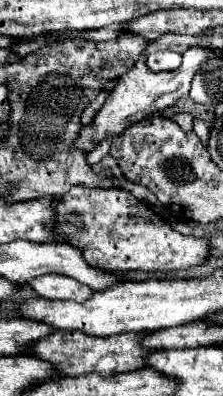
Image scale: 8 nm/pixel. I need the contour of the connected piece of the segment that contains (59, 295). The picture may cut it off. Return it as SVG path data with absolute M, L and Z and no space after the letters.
M45 275L41 279L33 279L31 287L43 297L43 299L51 299L51 301L77 301L83 303L85 299L89 299L93 295L93 291L71 279L71 277L63 277L63 275Z

